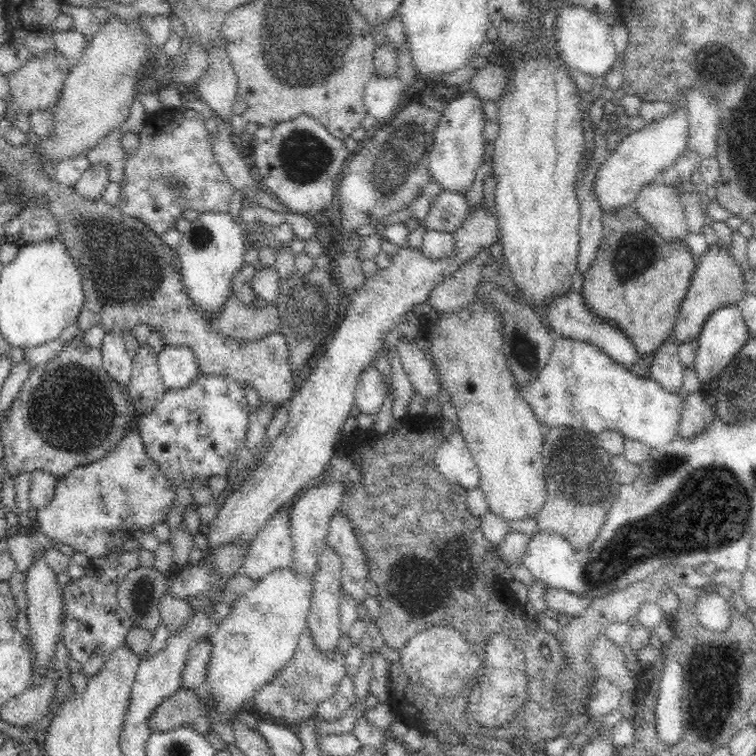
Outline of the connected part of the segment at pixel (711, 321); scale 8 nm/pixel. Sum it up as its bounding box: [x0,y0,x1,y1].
[693,305,751,386]

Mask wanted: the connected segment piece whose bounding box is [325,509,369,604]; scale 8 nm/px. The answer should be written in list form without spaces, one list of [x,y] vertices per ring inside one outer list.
[[[338,509],[332,515],[325,542],[332,545],[342,559],[342,593],[348,593],[356,604],[364,602],[368,596],[364,586],[369,578],[369,562],[348,513]]]

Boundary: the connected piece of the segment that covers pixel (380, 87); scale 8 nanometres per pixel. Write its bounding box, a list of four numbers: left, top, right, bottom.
[364,76,406,126]

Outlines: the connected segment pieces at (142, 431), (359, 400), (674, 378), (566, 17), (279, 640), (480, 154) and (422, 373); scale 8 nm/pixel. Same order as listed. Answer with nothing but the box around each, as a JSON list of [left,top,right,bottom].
[[138,375,251,492],[355,365,387,416],[651,337,685,394],[551,6,617,77],[205,567,313,721],[428,87,488,194],[397,336,440,401]]

